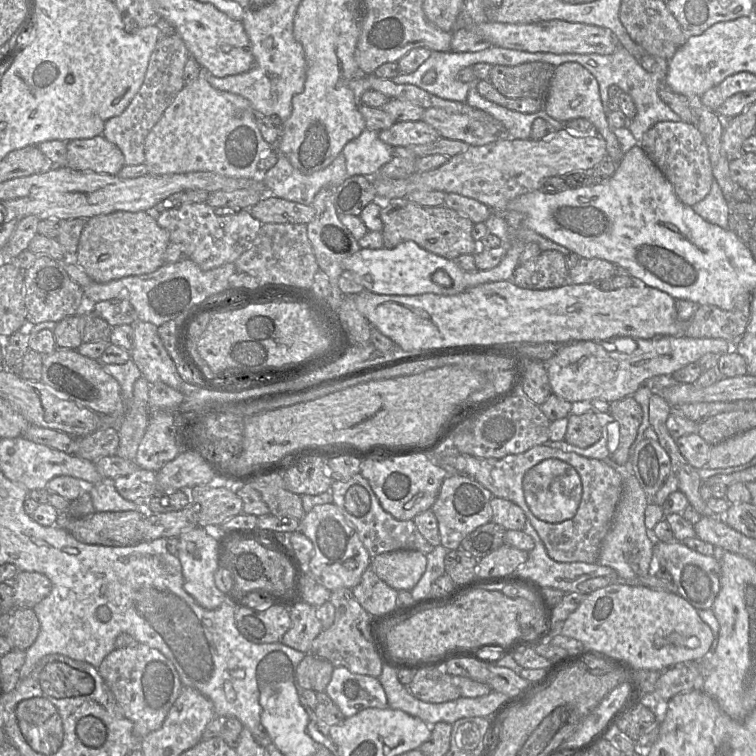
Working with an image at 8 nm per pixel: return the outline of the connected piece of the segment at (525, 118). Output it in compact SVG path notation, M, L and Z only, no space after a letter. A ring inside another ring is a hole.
M473 86L467 96L466 103L482 110L500 121L504 128L504 135L515 139L529 139L533 122L540 118L552 125L556 131L564 130L564 123L550 117L543 109L536 113L525 114L509 110L483 98Z

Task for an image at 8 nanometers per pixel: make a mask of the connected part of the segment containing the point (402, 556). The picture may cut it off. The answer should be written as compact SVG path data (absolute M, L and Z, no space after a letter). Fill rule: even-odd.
M396 550L373 557L370 566L390 587L411 591L425 572L426 564L426 555L419 551Z

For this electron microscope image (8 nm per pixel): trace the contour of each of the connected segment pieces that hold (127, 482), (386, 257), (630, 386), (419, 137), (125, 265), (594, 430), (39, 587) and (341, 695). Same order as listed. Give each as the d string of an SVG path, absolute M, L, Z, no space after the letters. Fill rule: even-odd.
M139 468L113 480L118 493L129 501L145 503L158 493L157 472Z
M511 237L510 246L502 261L490 270L476 270L466 272L457 266L453 260L446 259L420 247L414 241L405 241L392 249L367 249L361 248L342 262L344 271L353 274L354 279L370 292L380 295L414 296L425 293L438 295L455 295L468 288L489 282L511 280L516 267L519 265L520 256L526 243ZM436 271L445 271L451 280L452 286L444 288L433 282Z
M659 336L652 339L615 337L607 341L568 343L546 363L551 391L574 403L604 400L608 403L633 396L637 389L654 376L672 376L688 364L698 362L704 355L723 355L734 349L735 342L715 338Z
M423 120L396 122L387 130L380 131L378 135L384 143L393 148L424 145L441 137L436 129Z
M114 212L87 220L80 235L78 250L73 257L73 261L88 274L92 281L104 284L128 276L153 273L165 264L165 253L169 244L169 232L161 228L157 220L147 212Z
M586 412L568 416L567 431L564 440L579 448L588 448L599 441L602 425L597 414Z
M19 571L11 583L14 590L14 608L33 608L52 589L49 578L38 572Z
M342 666L334 667L326 693L346 718L366 708L388 707L386 693L378 678L356 674Z

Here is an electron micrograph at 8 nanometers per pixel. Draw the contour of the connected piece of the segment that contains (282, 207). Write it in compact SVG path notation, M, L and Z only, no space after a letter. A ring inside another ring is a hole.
M273 195L264 196L249 209L249 212L262 224L308 224L315 217L313 206L281 199Z

